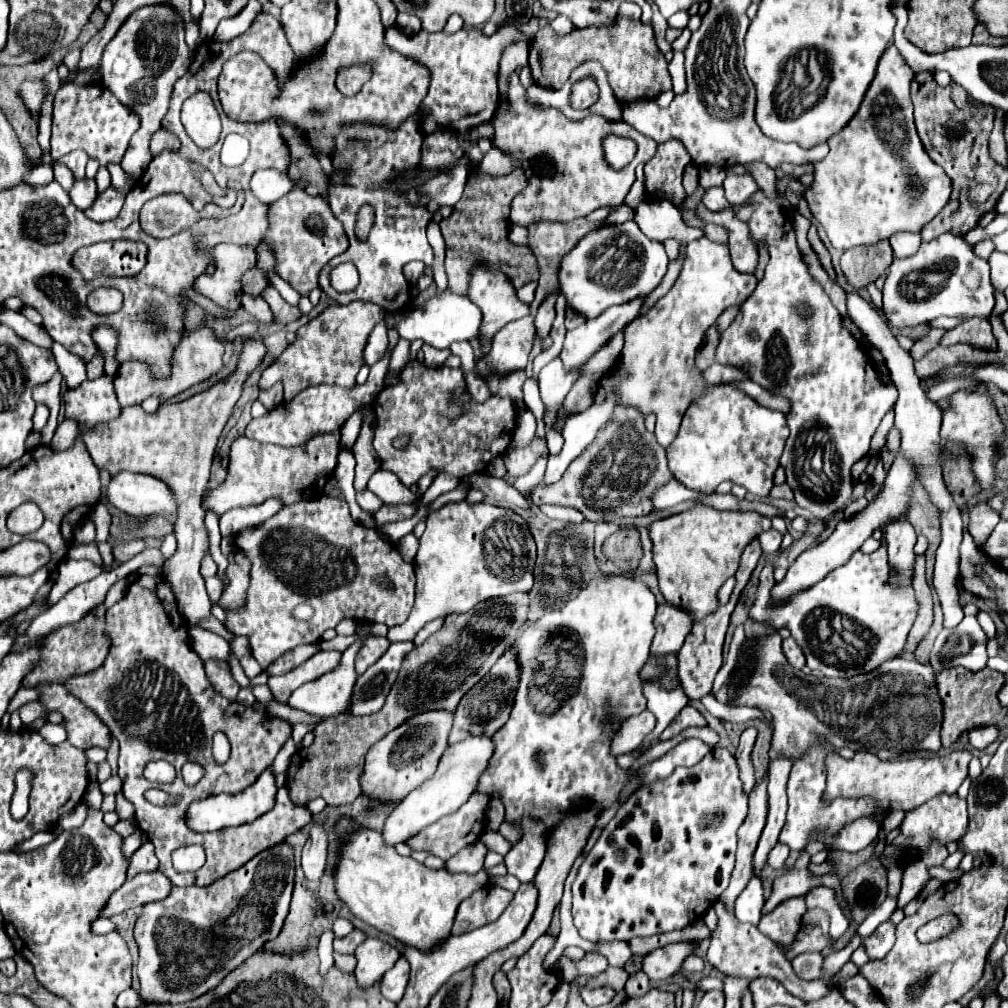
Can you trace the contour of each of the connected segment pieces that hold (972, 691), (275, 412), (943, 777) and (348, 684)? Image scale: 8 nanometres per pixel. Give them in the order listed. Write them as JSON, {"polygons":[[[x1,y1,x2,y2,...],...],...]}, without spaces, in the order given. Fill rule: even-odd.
{"polygons":[[[947,668,937,674,939,698,943,698,943,726,941,726,941,744,943,748,951,748,961,732,973,730,979,726,991,726,1005,718,1007,708,999,706,997,692,1003,686,1003,674,995,670,981,670,981,672,967,672,965,668]],[[389,328,389,348,387,354,375,362,375,366,371,366,369,378,363,386,355,386,355,388,341,388,341,386,311,386,303,392,299,392,293,400,279,404,277,408,273,408,271,412,267,412,261,418,255,418,249,422,245,436,253,438,257,442,271,442,271,444,279,444,283,448,289,446,299,446,303,442,307,442,309,438,317,436,317,434,329,434,329,432,337,432,343,422,365,402,373,402,375,396,379,394,379,390,383,388,385,382,385,374,389,370,389,358,391,358,391,350,393,346,399,342,399,334,395,328]],[[867,750,855,752,851,760,829,752,827,756,827,798,857,798,857,796,873,796,879,800,879,806,885,814,891,810,911,812,915,806,929,802,937,794,955,794,961,782,967,778,967,764,971,760,971,752,953,750,945,756,931,758,915,758,915,760,881,760]],[[370,622,367,624,368,625,360,626,360,628,356,630,359,636,357,642,355,642,353,646,349,646,349,648,343,652,339,664,337,664,331,672,319,676,317,680,311,680,311,682,299,686,299,688,291,694,291,698,289,698,289,706,291,706,291,708,297,708,297,710,303,710,303,712,309,712,309,714,317,714,317,716,321,716,321,718,339,716,339,714,343,714,343,712,347,710,349,700,351,700,351,694,353,694,355,680,357,680,357,674,355,674,355,670,353,670,355,654,357,654,357,650,361,648,363,642,368,638,366,636,369,636,370,628,373,625,372,623,370,624]]]}

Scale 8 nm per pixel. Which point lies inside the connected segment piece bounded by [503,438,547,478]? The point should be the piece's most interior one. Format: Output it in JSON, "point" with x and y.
{"point":[517,462]}

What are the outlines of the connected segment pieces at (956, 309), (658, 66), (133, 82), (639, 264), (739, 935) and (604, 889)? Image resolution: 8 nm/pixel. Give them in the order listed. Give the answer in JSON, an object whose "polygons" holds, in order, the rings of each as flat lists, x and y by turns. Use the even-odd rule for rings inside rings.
{"polygons":[[[943,234,931,242,921,242,917,254,893,260,883,286,883,312,887,322,897,328,919,326,937,316,989,318,995,292,987,260,981,260,963,236]],[[623,4,617,10,613,26,589,26,575,28,567,36,557,36,551,26,537,30,529,46,529,66,535,84,541,88,557,90,565,84,571,74,571,66,579,66,581,60,599,60,609,74,615,98,621,104,631,104,637,100,655,100,661,92,671,90,671,76,667,70,667,60,655,44,651,24,641,22,639,6]],[[143,6,143,10,135,10,135,14,131,14,131,18,127,18,127,22,123,22,123,26,115,34,115,38,107,44,107,48,103,52,103,66,101,66,103,84,119,98,119,102,123,102,125,106,129,106,131,110,135,110,141,116,141,126,131,136,129,148,121,162,121,168,131,178,139,178,143,174,143,170,149,166,149,162,153,158,151,150,149,150,149,140,161,128,161,122,167,114,167,106,171,100,173,84,189,70,189,64,191,64,191,50,187,50,187,44,185,44,183,18,179,18,179,14,175,14,175,10,171,10,171,6]],[[633,220,619,226,605,226,591,230,577,246,563,256,557,278,561,292,567,296,567,304,579,310,585,318,595,318,611,306,645,298,659,286,667,272,669,258,661,242,647,238]],[[715,902,713,910,717,914,717,928,709,934,711,946,707,952,707,960,715,968,719,968,723,974,741,976,741,978,749,978,749,980,755,980,759,976,769,976,769,978,779,980,783,986,787,986,787,990,793,996,803,998,803,1000,819,1000,833,990,833,984,829,980,813,980,813,982,799,980,791,968,791,962,783,956,779,946,773,940,769,940,767,936,763,936,757,930,757,926,741,924,731,912,727,912,723,902]],[[721,746,691,768,679,766,671,778,635,790,603,828,573,882,573,918,581,938,591,942,629,942,635,936,653,936,681,930,701,918,723,894,731,878,737,850,737,830,747,816,749,798,741,790,735,756]]]}

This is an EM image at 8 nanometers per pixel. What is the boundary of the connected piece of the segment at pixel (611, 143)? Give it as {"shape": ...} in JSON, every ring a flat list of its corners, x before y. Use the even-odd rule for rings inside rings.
{"shape":[[619,136,605,138,603,148,605,148,605,158,615,170,627,166,635,158,635,152,637,152,635,142,631,142,629,138,619,138]]}

